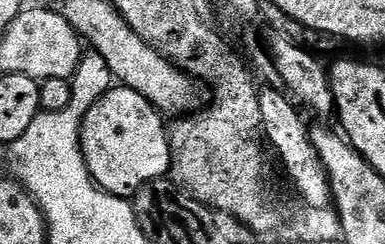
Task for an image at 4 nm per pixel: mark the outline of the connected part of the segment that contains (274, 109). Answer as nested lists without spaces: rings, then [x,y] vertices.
[[[265,88],[259,94],[264,137],[269,144],[271,142],[281,158],[283,168],[298,194],[303,198],[304,205],[307,208],[330,207],[331,186],[327,180],[327,172],[324,171],[323,164],[320,162],[320,156],[317,150],[313,149],[310,127],[299,116],[300,109],[292,102],[292,99],[284,91],[277,90]]]

